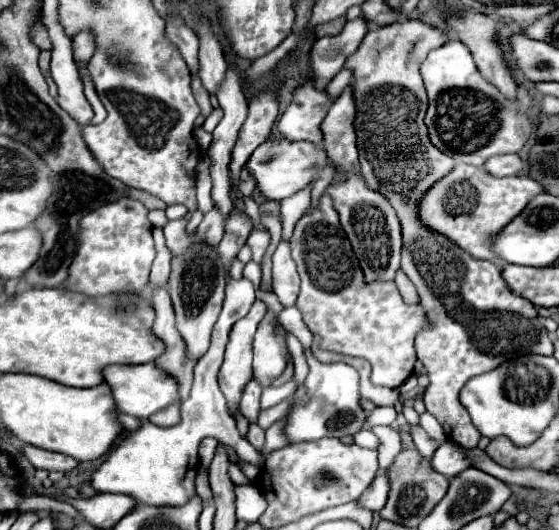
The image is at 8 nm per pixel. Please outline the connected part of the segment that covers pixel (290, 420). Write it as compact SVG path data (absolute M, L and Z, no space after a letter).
M311 349L303 351L307 365L309 365L309 375L305 379L305 395L295 401L287 415L285 423L285 435L289 443L301 443L301 441L315 441L323 437L345 437L353 435L365 425L367 413L359 407L359 375L353 367L345 363L319 363Z

